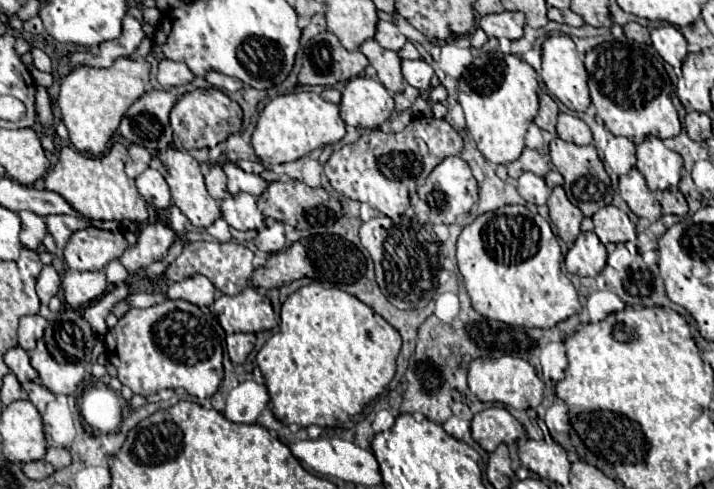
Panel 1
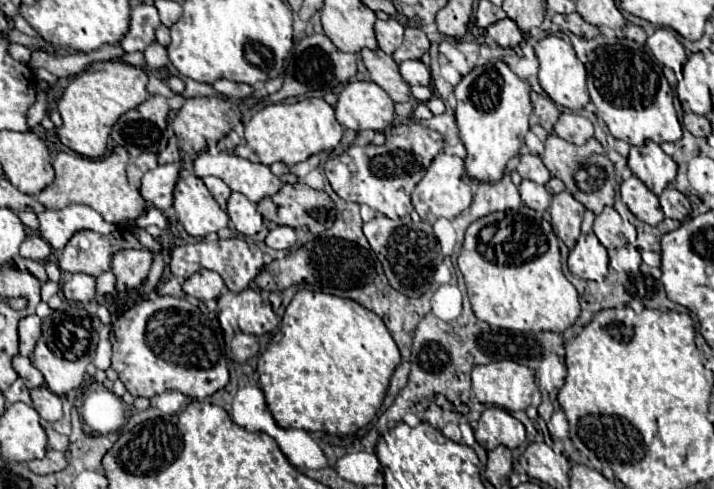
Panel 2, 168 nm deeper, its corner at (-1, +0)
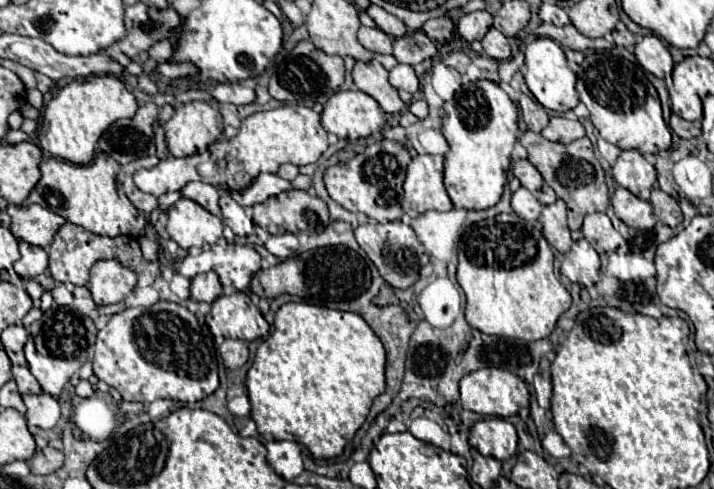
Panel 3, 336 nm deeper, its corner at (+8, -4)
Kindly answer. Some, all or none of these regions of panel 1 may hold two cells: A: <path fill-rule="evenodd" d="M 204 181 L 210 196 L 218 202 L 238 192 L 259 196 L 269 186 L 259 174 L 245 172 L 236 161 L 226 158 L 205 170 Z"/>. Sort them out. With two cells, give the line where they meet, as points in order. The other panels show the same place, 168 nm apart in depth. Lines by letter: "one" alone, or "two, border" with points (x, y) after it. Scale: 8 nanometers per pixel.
A: two, border (220, 162), (220, 167), (226, 177), (227, 191), (230, 194)

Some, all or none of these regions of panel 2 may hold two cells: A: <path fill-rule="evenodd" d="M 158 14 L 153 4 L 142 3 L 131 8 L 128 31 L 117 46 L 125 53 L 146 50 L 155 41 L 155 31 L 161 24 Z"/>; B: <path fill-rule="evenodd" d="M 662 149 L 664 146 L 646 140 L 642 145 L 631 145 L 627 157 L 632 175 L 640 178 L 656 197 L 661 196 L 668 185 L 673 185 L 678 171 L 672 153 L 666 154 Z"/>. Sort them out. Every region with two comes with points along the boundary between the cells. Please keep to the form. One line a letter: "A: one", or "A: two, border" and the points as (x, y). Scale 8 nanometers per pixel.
A: one
B: one

